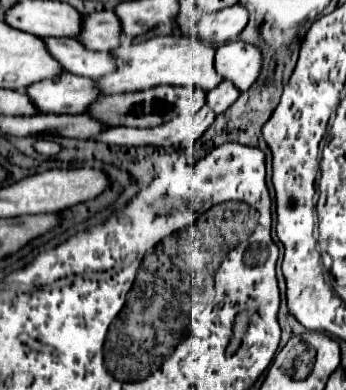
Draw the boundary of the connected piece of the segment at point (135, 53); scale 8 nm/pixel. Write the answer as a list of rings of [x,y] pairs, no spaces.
[[[154,36],[138,44],[122,42],[112,50],[112,54],[118,58],[120,66],[102,78],[96,78],[100,94],[136,92],[160,84],[204,86],[204,90],[210,90],[222,82],[222,78],[214,72],[214,46],[194,36]]]

